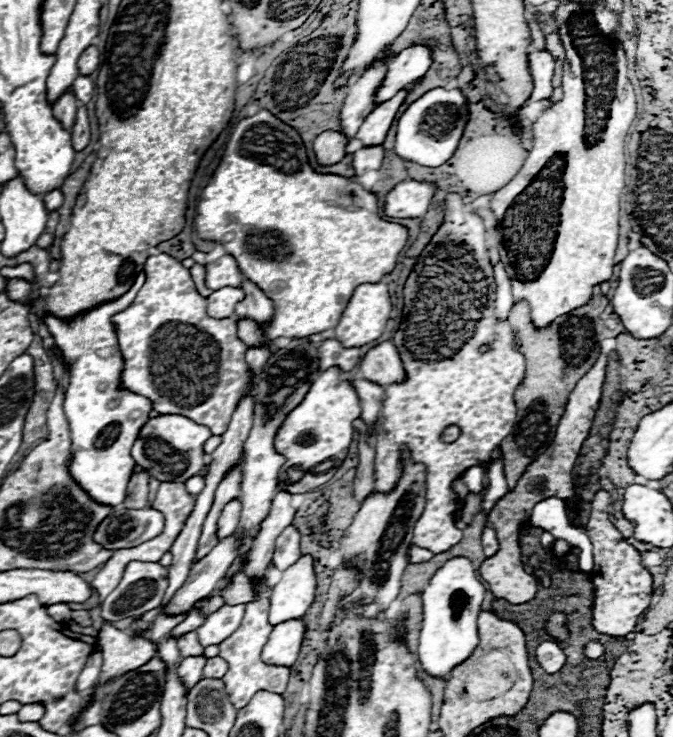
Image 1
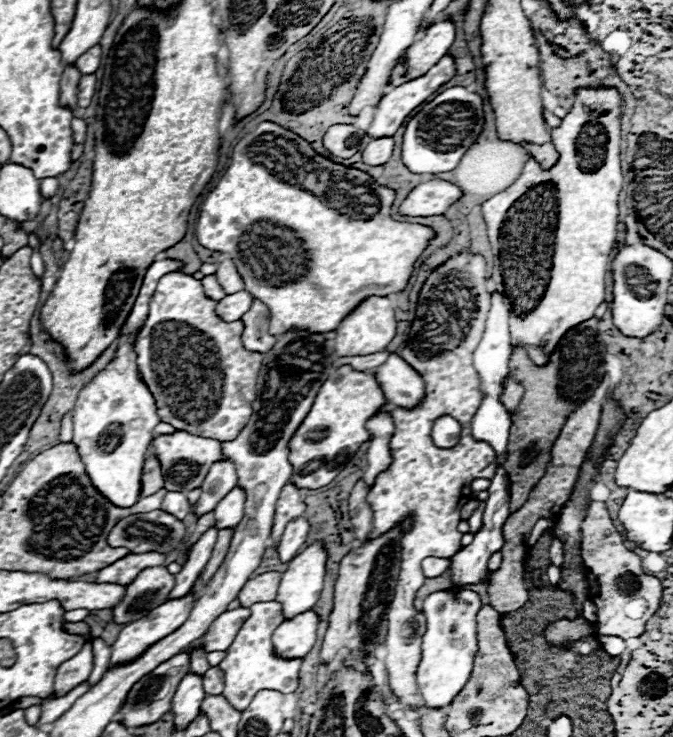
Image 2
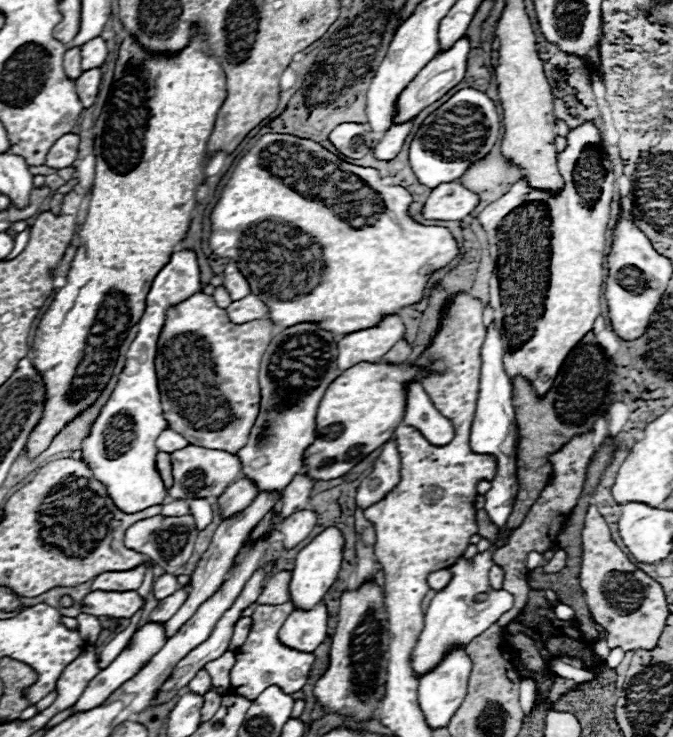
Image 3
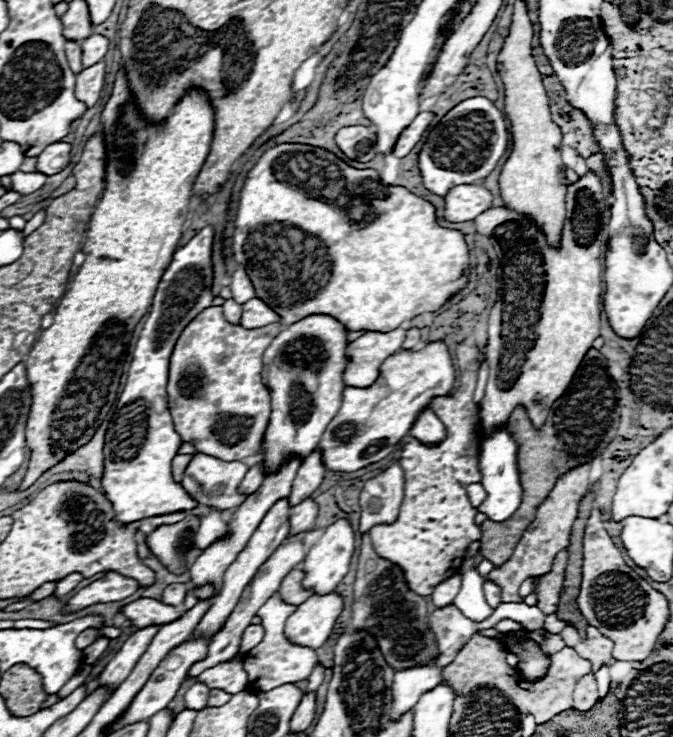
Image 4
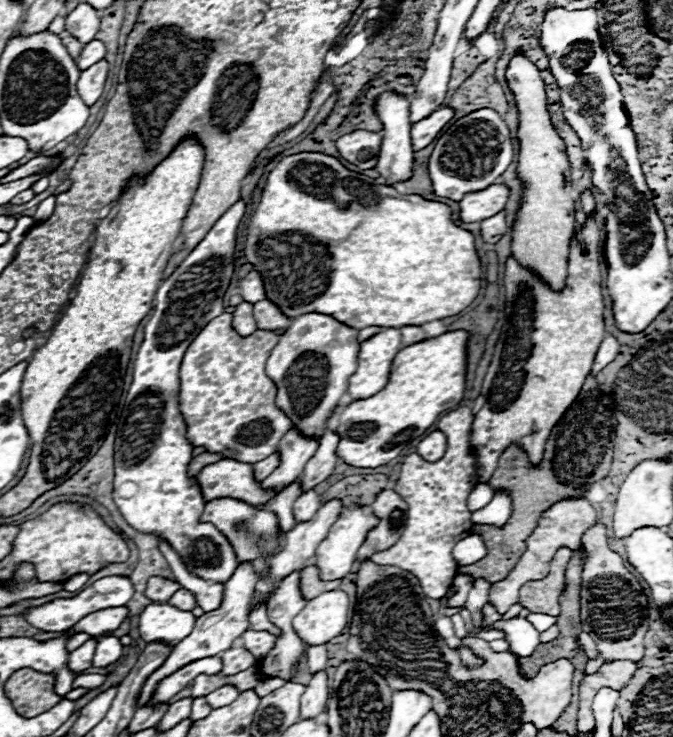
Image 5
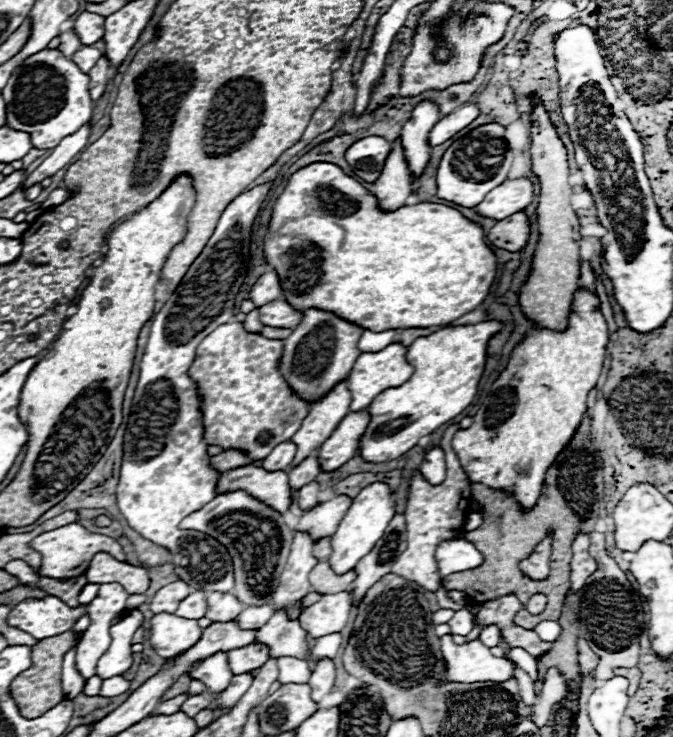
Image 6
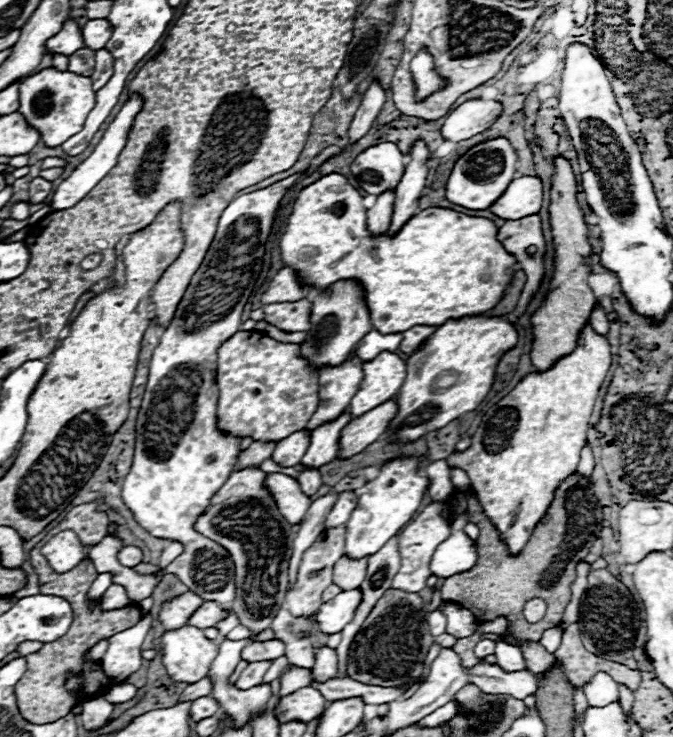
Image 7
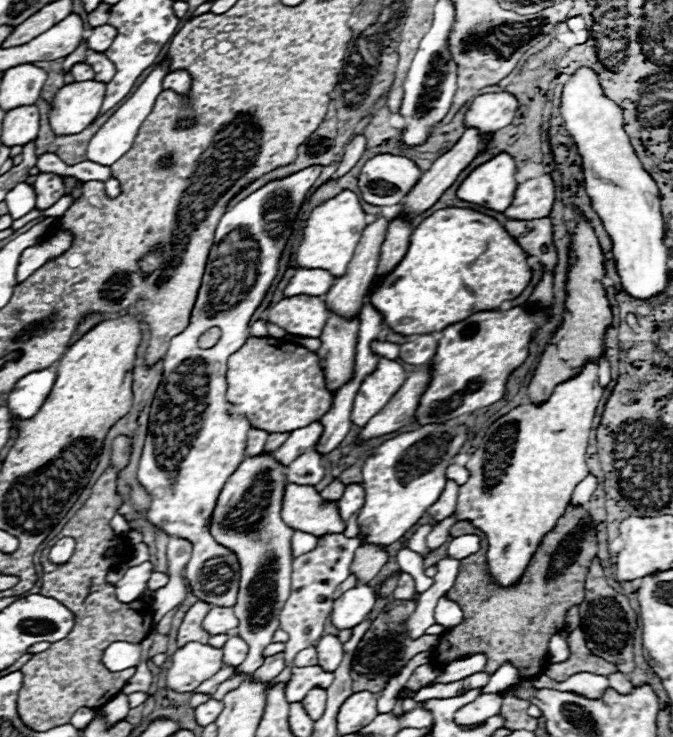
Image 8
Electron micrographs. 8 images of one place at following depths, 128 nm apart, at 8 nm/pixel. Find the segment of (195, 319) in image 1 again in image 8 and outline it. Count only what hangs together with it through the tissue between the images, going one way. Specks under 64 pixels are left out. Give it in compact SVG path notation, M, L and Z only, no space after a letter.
M250 338L246 346L242 346L236 354L230 356L226 380L226 398L232 404L232 412L244 414L252 426L268 432L292 432L310 422L316 422L328 412L332 404L332 392L326 388L318 354L292 342L278 342L274 338Z

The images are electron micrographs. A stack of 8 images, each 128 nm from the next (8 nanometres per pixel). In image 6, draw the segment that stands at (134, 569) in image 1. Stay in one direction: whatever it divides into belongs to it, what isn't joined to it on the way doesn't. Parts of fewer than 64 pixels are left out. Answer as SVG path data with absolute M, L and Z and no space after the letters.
M192 592L188 598L184 598L178 606L178 616L182 618L194 618L194 620L200 620L206 616L206 594L204 592Z

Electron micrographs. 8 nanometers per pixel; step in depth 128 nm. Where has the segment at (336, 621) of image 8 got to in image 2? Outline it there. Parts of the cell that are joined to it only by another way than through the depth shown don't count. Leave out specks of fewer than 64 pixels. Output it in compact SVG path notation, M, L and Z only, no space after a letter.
M314 610L304 612L292 620L284 620L272 634L274 650L284 658L306 656L316 642L318 622L320 618Z

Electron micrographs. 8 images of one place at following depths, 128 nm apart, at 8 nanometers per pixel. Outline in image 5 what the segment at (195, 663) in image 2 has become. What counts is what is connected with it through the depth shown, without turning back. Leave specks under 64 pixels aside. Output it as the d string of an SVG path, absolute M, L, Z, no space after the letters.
M194 698L192 702L192 712L190 712L190 720L198 720L198 718L206 718L206 714L210 714L210 706L206 704L204 698Z

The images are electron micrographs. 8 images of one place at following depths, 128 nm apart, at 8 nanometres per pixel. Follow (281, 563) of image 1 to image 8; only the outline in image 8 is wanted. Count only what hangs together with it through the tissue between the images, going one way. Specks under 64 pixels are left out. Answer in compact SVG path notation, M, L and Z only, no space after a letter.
M314 448L306 450L286 466L286 478L288 482L298 482L300 486L316 486L324 478L322 454L318 454Z

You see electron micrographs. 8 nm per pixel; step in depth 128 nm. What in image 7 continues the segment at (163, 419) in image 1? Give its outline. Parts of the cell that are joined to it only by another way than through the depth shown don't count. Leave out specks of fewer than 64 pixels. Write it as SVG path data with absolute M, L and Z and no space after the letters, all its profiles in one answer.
M268 474L266 486L272 492L280 514L290 522L290 524L300 524L306 510L312 504L312 498L302 494L300 484L286 474Z

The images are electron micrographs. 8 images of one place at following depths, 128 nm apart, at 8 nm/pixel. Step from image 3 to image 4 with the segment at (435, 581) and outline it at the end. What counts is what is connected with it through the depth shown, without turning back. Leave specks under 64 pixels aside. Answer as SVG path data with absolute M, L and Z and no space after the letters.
M456 574L454 578L450 578L450 580L444 580L436 590L434 590L434 594L432 594L432 602L434 602L434 606L436 608L446 608L446 606L450 606L450 604L454 604L454 598L456 598L456 594L458 594L458 590L460 590L460 574Z

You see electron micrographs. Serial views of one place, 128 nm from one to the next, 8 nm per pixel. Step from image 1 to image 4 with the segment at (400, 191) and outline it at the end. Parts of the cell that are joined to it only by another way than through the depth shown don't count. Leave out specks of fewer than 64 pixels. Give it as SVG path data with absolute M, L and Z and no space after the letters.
M466 184L452 188L446 196L444 218L448 222L468 222L474 220L478 214L492 208L492 192L478 184Z

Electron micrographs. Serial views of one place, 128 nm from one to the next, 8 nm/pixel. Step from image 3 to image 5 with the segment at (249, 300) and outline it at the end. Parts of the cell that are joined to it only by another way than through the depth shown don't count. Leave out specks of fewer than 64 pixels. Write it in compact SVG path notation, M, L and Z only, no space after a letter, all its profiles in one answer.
M262 300L254 304L254 318L260 330L276 330L276 328L288 328L290 326L290 318L286 318L278 306L270 300Z

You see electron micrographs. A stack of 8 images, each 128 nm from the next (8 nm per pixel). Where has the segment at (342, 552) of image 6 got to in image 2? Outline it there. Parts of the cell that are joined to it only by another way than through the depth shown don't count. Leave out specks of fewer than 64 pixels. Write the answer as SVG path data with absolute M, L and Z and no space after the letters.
M322 542L308 546L304 552L292 558L288 570L282 574L276 598L282 602L284 618L294 618L314 608L324 588L326 560L328 554Z

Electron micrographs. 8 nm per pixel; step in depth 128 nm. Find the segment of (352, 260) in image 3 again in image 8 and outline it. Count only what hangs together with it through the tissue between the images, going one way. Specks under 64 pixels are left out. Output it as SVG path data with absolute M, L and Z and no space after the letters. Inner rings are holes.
M350 190L340 192L336 198L328 200L326 204L318 206L316 210L312 210L312 214L306 222L306 228L304 228L304 240L296 254L298 266L322 268L322 270L328 270L336 278L344 276L346 268L352 260L352 254L358 246L358 240L362 236L362 230L366 228L364 218L366 218L366 214L360 206L360 198ZM444 208L424 218L410 234L410 246L398 268L376 288L372 304L384 316L384 324L402 336L442 332L454 322L466 320L470 314L496 310L502 302L516 300L532 280L528 254L520 250L506 234L504 226L492 216L472 208Z

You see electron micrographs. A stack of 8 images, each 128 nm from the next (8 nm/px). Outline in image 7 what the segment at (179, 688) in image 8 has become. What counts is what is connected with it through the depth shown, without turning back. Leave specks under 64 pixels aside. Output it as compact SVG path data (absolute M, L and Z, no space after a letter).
M184 626L162 636L162 658L172 682L198 682L208 676L218 644L208 640L200 628Z

